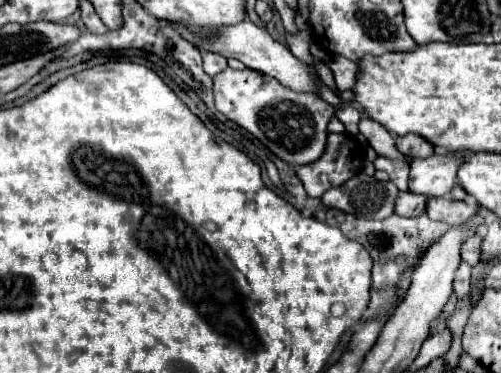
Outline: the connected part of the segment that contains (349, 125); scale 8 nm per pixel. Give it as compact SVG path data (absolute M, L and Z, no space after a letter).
M345 101L345 105L343 107L337 107L335 109L335 115L341 119L341 123L345 125L345 129L347 129L347 133L351 135L351 137L355 137L359 131L357 131L357 123L359 123L359 119L361 119L361 113L351 105L351 101Z

